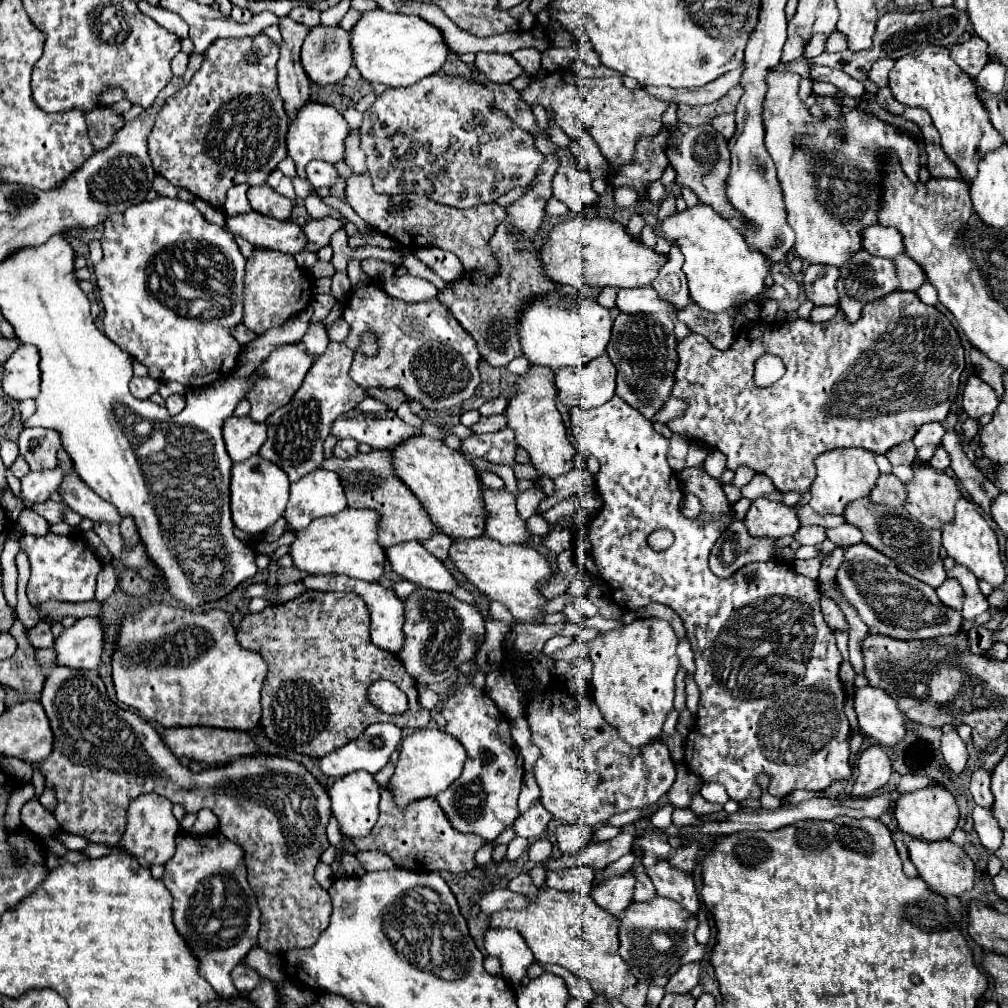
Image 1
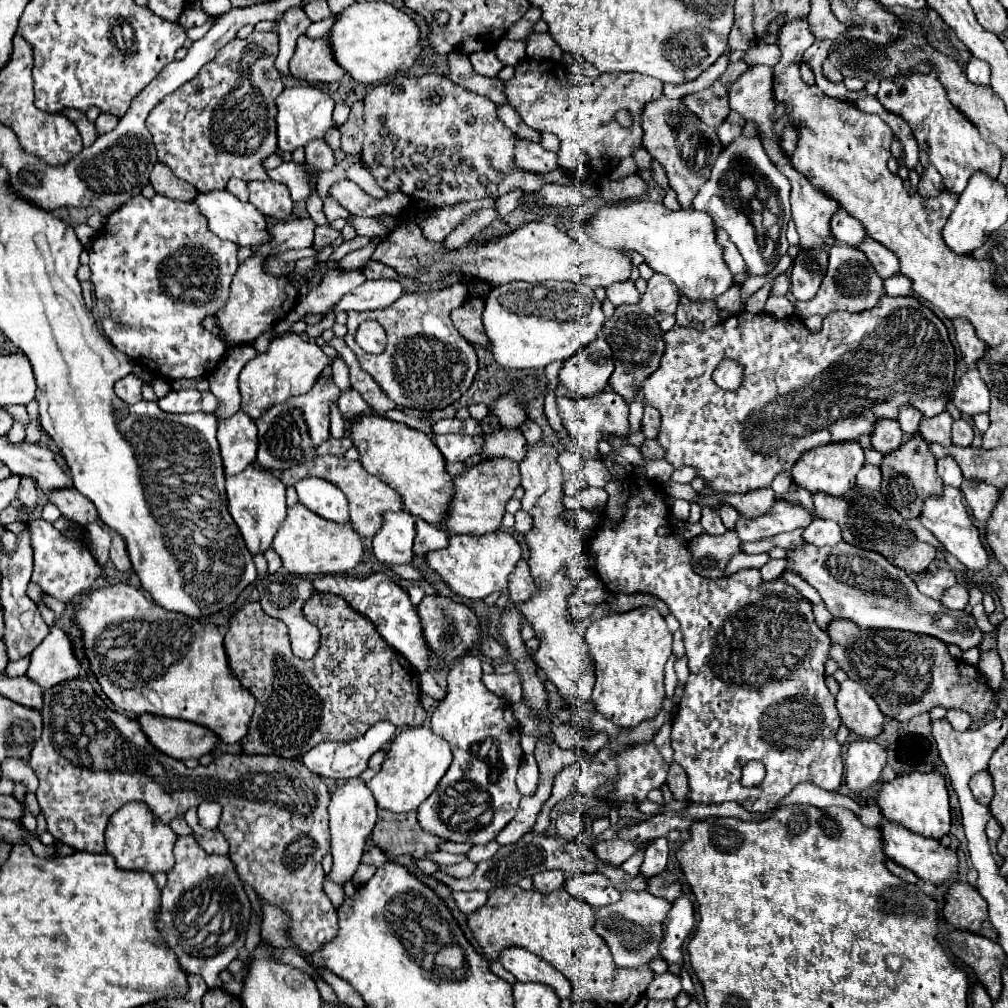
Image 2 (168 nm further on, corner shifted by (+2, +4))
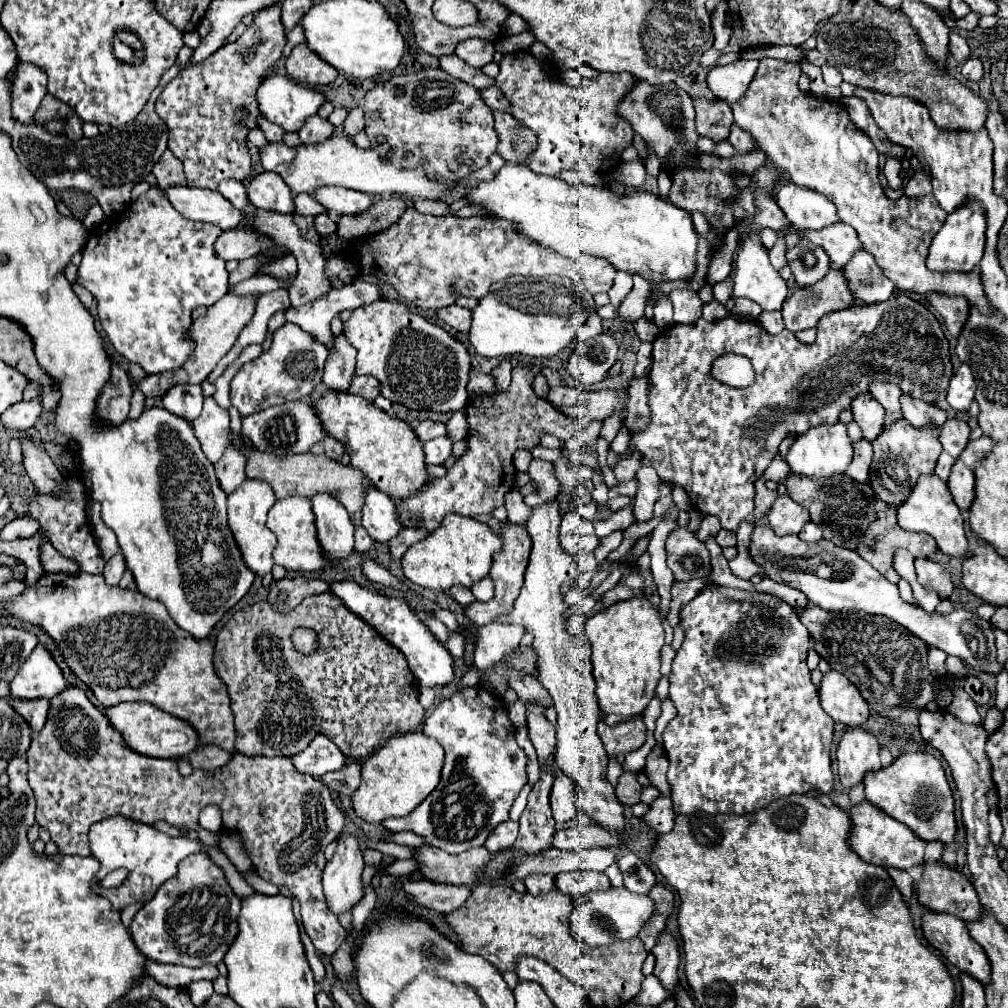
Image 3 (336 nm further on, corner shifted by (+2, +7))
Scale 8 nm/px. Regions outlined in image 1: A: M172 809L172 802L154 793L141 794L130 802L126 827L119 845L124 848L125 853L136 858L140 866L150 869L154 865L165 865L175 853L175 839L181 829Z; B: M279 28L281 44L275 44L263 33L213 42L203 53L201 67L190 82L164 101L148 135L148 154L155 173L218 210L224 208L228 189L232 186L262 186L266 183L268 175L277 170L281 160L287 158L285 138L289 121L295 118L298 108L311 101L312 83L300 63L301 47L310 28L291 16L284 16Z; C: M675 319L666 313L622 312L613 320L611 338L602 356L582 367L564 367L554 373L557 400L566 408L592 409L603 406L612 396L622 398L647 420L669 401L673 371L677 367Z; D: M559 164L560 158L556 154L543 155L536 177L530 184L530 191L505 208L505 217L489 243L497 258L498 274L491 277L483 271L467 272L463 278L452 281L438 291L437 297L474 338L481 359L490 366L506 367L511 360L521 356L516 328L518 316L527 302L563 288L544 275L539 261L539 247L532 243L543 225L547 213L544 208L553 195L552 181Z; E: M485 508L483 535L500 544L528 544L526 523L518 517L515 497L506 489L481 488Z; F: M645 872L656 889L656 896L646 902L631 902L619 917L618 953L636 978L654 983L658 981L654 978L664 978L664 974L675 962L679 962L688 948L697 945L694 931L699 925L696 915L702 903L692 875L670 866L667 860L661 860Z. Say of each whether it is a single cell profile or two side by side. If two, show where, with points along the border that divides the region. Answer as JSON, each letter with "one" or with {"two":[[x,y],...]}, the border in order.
{"A":"one","B":{"two":[[279,44],[276,62],[276,85],[283,102],[283,107],[290,119]]},"C":{"two":[[604,353],[615,367],[615,394]]},"D":"one","E":"one","F":{"two":[[656,895],[662,895],[677,901],[695,915]]}}

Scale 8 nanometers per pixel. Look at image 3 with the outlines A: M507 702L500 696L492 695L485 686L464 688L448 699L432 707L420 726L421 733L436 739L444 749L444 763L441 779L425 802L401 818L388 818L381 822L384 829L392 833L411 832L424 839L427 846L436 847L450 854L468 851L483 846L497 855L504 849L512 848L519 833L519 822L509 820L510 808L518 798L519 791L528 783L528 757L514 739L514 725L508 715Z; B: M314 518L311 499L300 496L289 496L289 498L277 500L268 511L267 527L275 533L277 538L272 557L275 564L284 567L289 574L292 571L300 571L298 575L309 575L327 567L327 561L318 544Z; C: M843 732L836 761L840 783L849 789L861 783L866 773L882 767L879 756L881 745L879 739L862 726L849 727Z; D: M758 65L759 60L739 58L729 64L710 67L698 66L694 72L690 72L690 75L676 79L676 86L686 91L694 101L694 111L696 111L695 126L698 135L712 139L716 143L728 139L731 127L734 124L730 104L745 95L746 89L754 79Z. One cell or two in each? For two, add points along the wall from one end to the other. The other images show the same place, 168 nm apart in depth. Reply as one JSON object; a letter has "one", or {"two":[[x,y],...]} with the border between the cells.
{"A":{"two":[[508,820],[502,821],[488,835],[483,845]]},"B":"one","C":"one","D":{"two":[[712,66],[705,74],[705,82],[719,98],[729,104]]}}

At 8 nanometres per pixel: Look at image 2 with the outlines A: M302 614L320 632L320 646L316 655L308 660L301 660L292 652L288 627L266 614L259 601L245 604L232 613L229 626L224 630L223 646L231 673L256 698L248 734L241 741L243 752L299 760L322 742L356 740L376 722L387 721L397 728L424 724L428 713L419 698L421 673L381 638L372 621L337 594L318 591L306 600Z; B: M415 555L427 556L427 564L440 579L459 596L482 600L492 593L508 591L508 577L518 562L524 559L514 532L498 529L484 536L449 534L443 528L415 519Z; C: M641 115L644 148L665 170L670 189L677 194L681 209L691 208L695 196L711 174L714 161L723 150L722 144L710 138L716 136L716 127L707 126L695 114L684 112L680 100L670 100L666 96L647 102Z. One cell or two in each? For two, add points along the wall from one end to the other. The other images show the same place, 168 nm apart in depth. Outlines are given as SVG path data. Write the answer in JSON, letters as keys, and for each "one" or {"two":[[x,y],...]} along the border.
{"A":"one","B":{"two":[[449,534],[447,542],[443,547],[433,549],[426,555]]},"C":"one"}

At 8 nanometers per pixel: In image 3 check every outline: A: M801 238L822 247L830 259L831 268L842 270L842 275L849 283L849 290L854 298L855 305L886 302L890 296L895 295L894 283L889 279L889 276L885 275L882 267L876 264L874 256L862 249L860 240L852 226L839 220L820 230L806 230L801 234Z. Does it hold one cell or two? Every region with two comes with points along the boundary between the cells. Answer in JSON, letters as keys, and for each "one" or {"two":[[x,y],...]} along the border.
{"A":{"two":[[862,249],[858,249],[839,268]]}}

